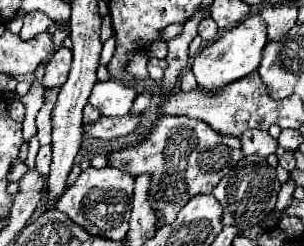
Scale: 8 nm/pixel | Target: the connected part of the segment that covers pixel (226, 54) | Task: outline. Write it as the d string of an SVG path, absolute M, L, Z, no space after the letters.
M250 16L246 22L226 30L218 40L214 40L206 48L202 48L198 52L198 56L192 60L192 72L196 76L198 90L202 90L206 94L214 94L214 92L226 88L228 84L254 72L258 68L260 52L266 46L266 42L268 42L266 26L264 26L262 18L258 18L258 16Z

